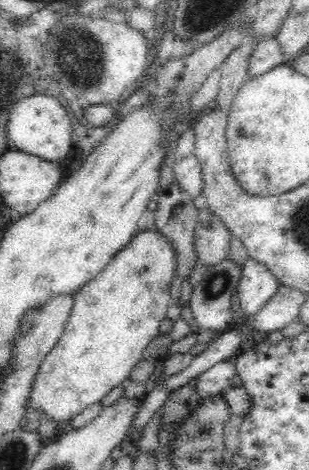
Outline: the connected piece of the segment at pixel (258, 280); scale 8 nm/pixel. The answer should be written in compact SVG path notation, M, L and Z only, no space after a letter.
M249 257L242 266L241 278L235 290L240 302L239 316L252 319L280 285L267 266Z

